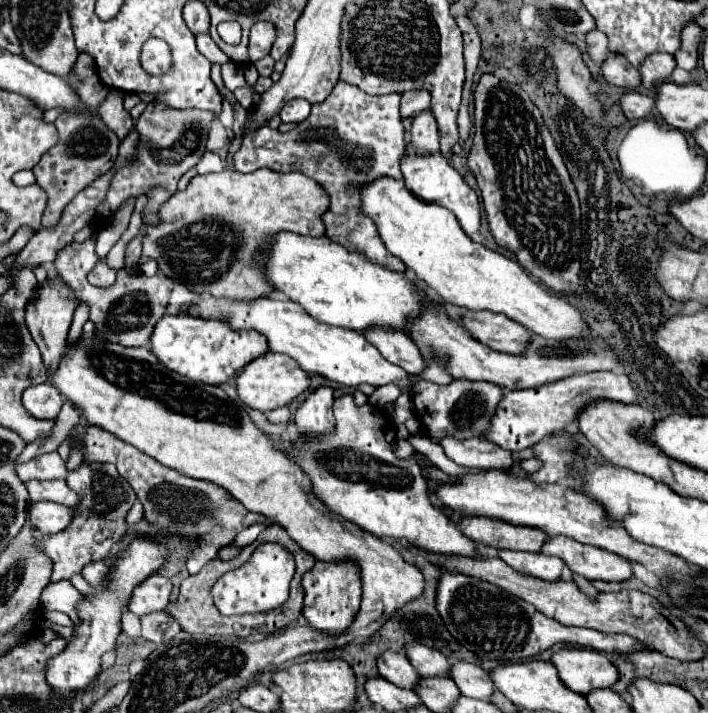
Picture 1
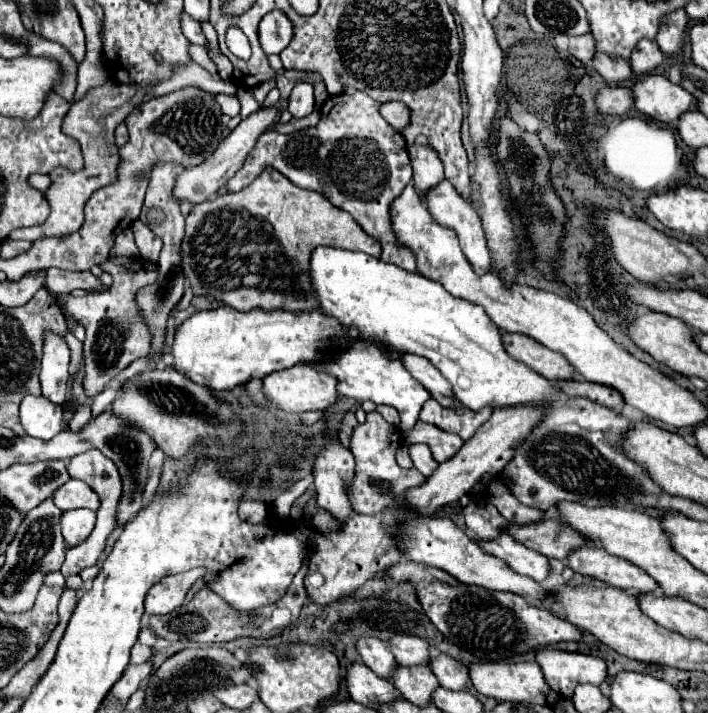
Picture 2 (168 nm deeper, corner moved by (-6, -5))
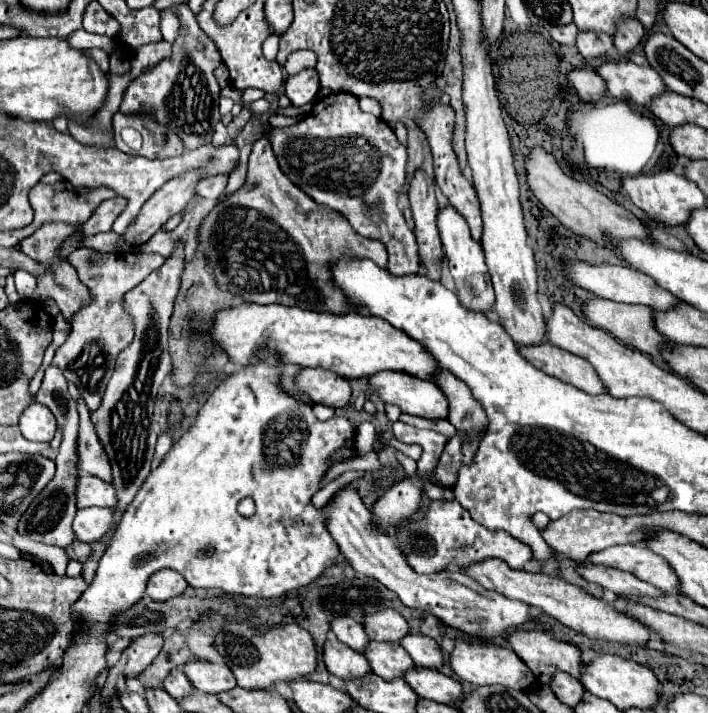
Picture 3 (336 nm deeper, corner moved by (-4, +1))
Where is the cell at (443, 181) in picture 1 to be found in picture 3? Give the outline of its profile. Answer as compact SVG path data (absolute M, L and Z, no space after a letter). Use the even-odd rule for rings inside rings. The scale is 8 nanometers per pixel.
M452 206L438 212L438 230L440 230L444 254L448 258L450 274L452 274L454 284L456 284L456 294L458 294L462 306L466 306L468 310L474 310L474 312L482 312L482 314L490 312L494 306L494 290L492 290L492 282L490 282L488 268L484 262L482 246L470 236L468 224L464 222L464 218L460 218L452 210Z

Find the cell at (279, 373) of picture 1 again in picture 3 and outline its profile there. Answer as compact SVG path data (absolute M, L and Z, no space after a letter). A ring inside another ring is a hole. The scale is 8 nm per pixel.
M304 368L298 374L298 388L302 394L306 394L312 402L332 406L332 408L344 408L350 402L352 388L350 382L336 372L324 370L324 368Z

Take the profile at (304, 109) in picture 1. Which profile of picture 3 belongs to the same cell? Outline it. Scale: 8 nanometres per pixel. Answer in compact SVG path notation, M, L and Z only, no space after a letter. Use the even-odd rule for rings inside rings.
M306 68L294 76L288 76L284 82L284 92L294 106L308 104L310 100L314 100L318 90L320 90L320 80L316 70L312 68Z

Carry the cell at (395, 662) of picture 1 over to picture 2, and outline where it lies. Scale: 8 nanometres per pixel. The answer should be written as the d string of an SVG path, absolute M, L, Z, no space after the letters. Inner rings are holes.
M374 638L358 640L358 654L362 662L380 678L392 680L392 676L398 670L398 662L394 654L388 650L388 646L382 640L374 640Z

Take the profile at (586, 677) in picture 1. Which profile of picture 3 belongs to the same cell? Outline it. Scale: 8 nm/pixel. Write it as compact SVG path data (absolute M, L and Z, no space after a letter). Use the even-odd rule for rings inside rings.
M516 630L506 636L506 642L542 684L550 682L554 670L564 670L570 676L578 676L582 670L580 650L548 632Z

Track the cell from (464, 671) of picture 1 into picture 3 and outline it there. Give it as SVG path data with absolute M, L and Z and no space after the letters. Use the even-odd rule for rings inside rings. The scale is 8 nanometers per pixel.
M406 634L400 640L400 646L410 654L416 666L422 668L438 668L442 664L442 650L440 646L422 634Z

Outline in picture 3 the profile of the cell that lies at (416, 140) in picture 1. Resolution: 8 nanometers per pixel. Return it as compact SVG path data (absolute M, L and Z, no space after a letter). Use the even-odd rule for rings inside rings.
M418 170L412 178L410 186L410 208L414 214L414 234L418 242L418 254L422 264L426 266L426 278L440 280L442 274L442 242L436 228L436 216L438 216L438 204L436 204L436 184L430 180L430 176L424 170Z

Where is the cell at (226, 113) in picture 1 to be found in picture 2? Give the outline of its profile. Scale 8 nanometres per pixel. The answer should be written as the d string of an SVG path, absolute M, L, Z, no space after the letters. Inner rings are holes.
M192 44L192 46L190 46L190 54L192 54L192 58L194 58L196 64L200 64L202 68L206 68L210 74L216 74L216 64L210 62L206 48L198 48L198 46Z

